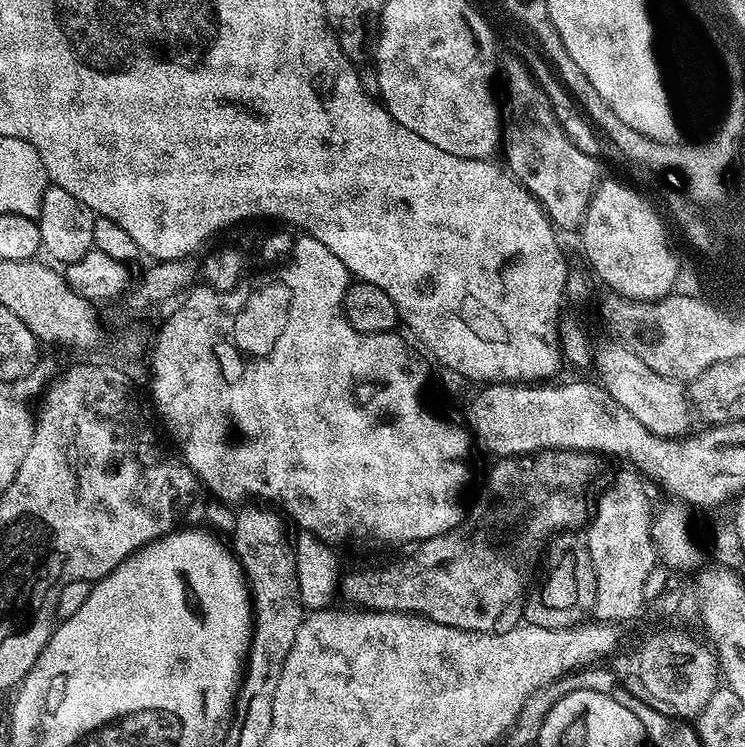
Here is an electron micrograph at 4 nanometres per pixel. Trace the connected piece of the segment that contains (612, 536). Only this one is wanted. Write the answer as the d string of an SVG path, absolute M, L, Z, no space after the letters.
M635 470L627 471L618 473L616 481L597 500L595 497L594 511L586 524L586 547L596 575L596 600L592 612L600 622L632 620L640 610L642 612L646 604L644 583L652 567L658 564L656 545L650 539L657 485Z

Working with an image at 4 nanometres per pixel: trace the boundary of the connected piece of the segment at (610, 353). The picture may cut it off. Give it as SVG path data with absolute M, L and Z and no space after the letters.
M607 342L595 349L594 368L596 364L596 376L601 388L607 390L610 398L618 402L618 406L624 406L650 430L650 434L663 438L683 438L693 431L694 421L693 406L689 401L689 393L685 385L679 380L662 378L662 374L654 374L646 362L642 362L630 350L626 350L620 344Z

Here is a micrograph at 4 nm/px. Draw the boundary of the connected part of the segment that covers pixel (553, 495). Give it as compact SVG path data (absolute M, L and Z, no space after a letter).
M554 450L553 452L535 452L529 456L506 456L495 461L496 464L488 472L484 480L484 489L480 497L472 504L472 509L467 509L466 515L461 519L454 530L450 530L441 536L435 536L429 540L419 541L415 545L413 556L400 560L394 564L388 564L385 568L374 568L362 572L345 571L340 578L338 589L339 599L349 600L351 607L356 610L367 610L369 612L410 612L417 616L424 616L439 624L445 624L451 628L464 628L468 632L505 632L517 627L525 619L524 602L528 599L530 585L534 580L534 573L542 560L542 553L552 537L564 533L571 533L576 527L583 525L590 516L590 496L588 500L588 483L596 472L597 457L590 452L567 452L566 450Z

